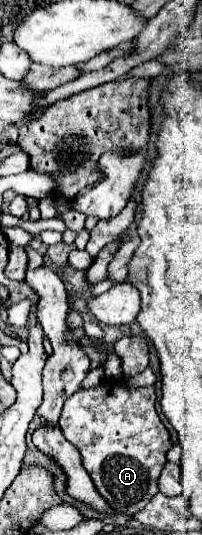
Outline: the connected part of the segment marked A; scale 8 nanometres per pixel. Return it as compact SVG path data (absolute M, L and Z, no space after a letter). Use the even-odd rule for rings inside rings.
M104 378L96 388L82 388L70 396L58 424L66 440L80 448L96 490L112 510L134 516L158 494L158 478L172 442L156 412L154 386L130 388L122 380Z

